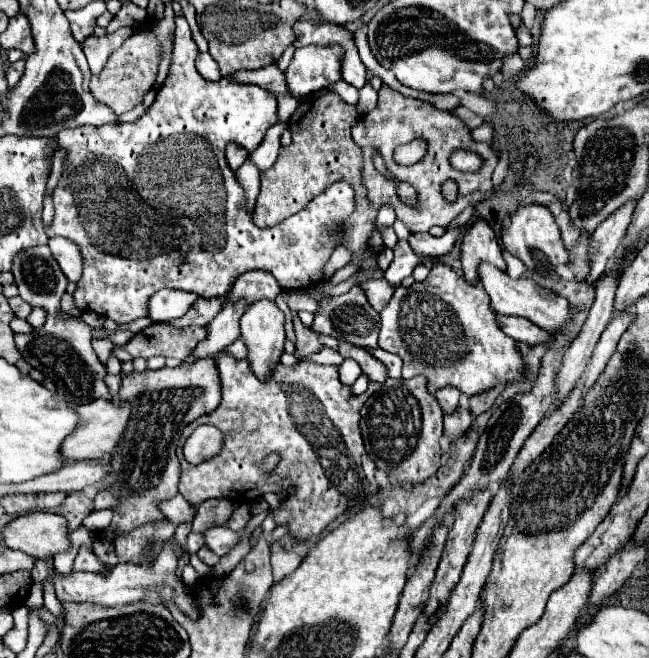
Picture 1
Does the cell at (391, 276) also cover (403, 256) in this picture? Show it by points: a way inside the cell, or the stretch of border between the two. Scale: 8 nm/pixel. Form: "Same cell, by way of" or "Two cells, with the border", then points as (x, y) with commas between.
Same cell, by way of (396, 265)

